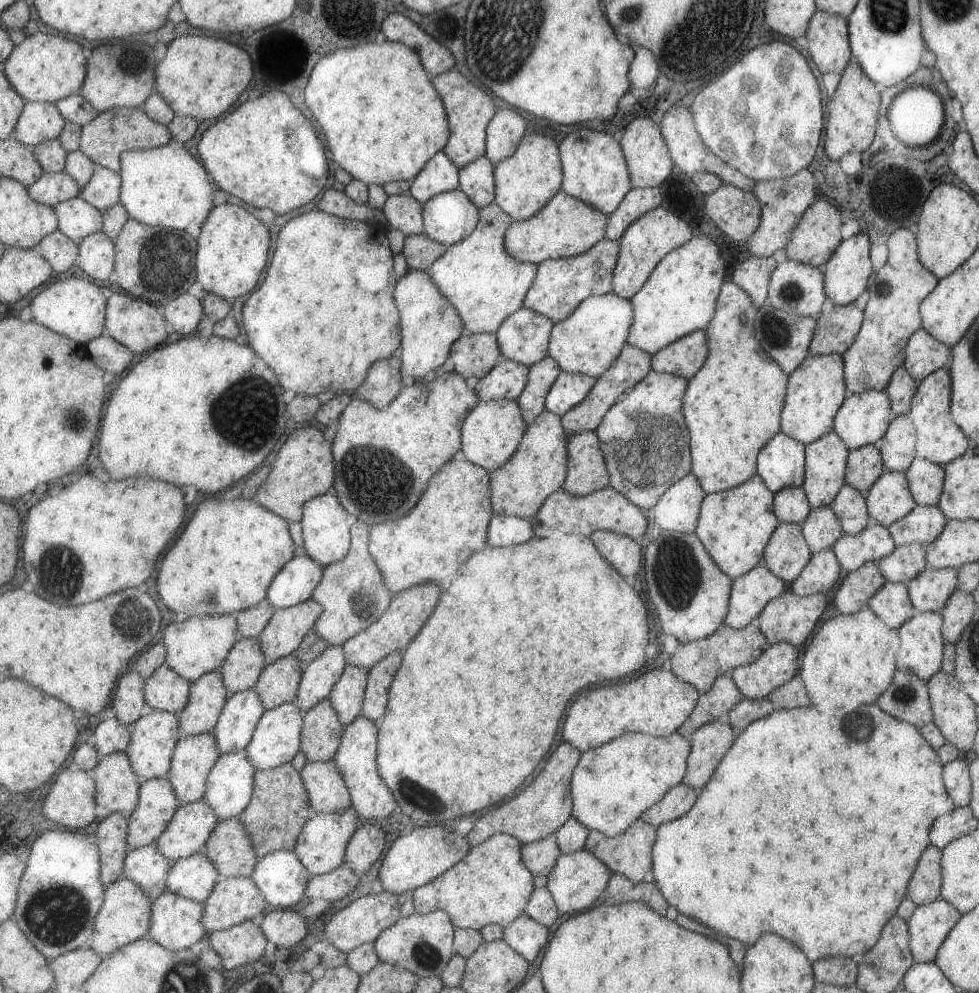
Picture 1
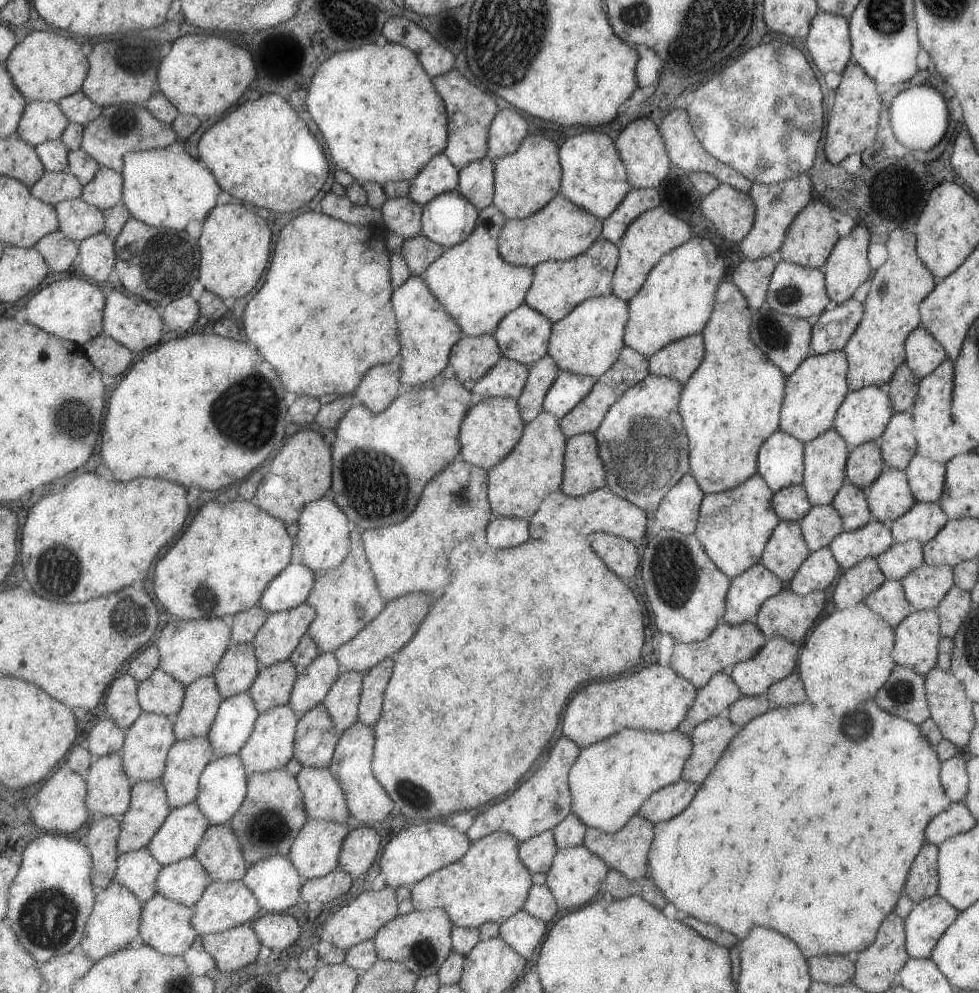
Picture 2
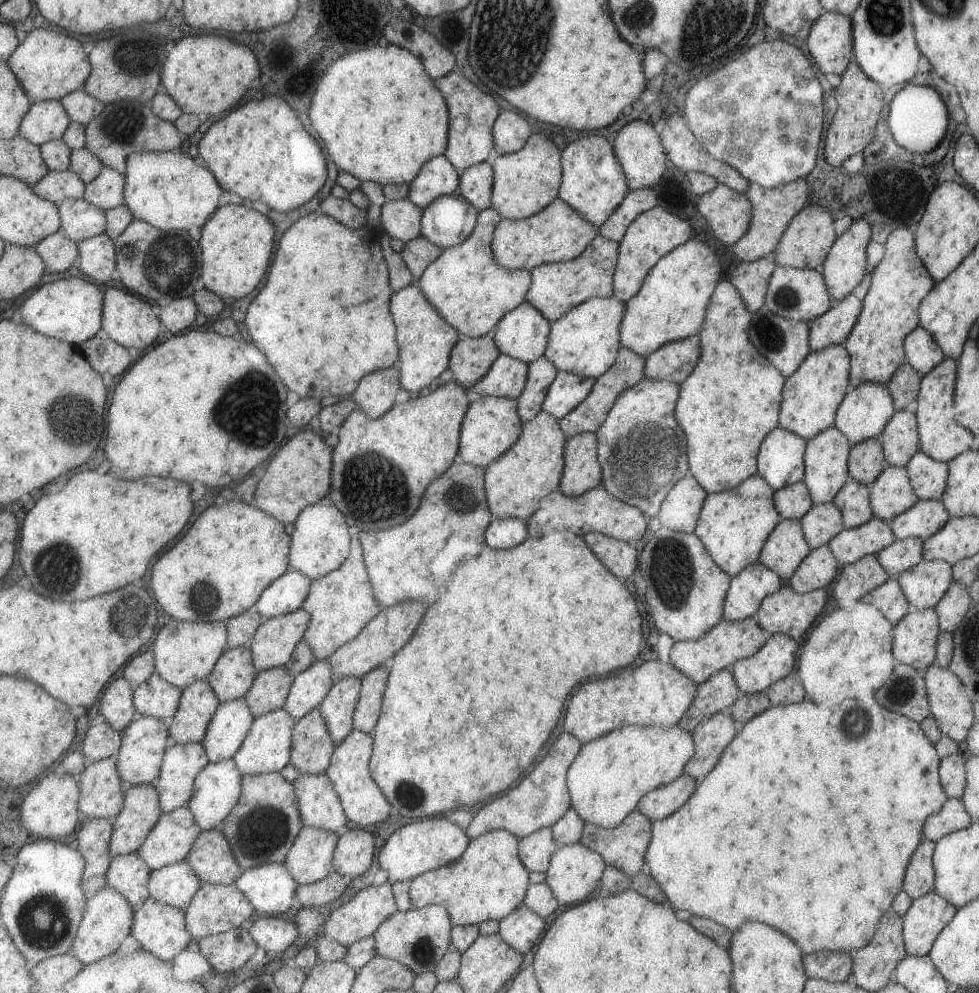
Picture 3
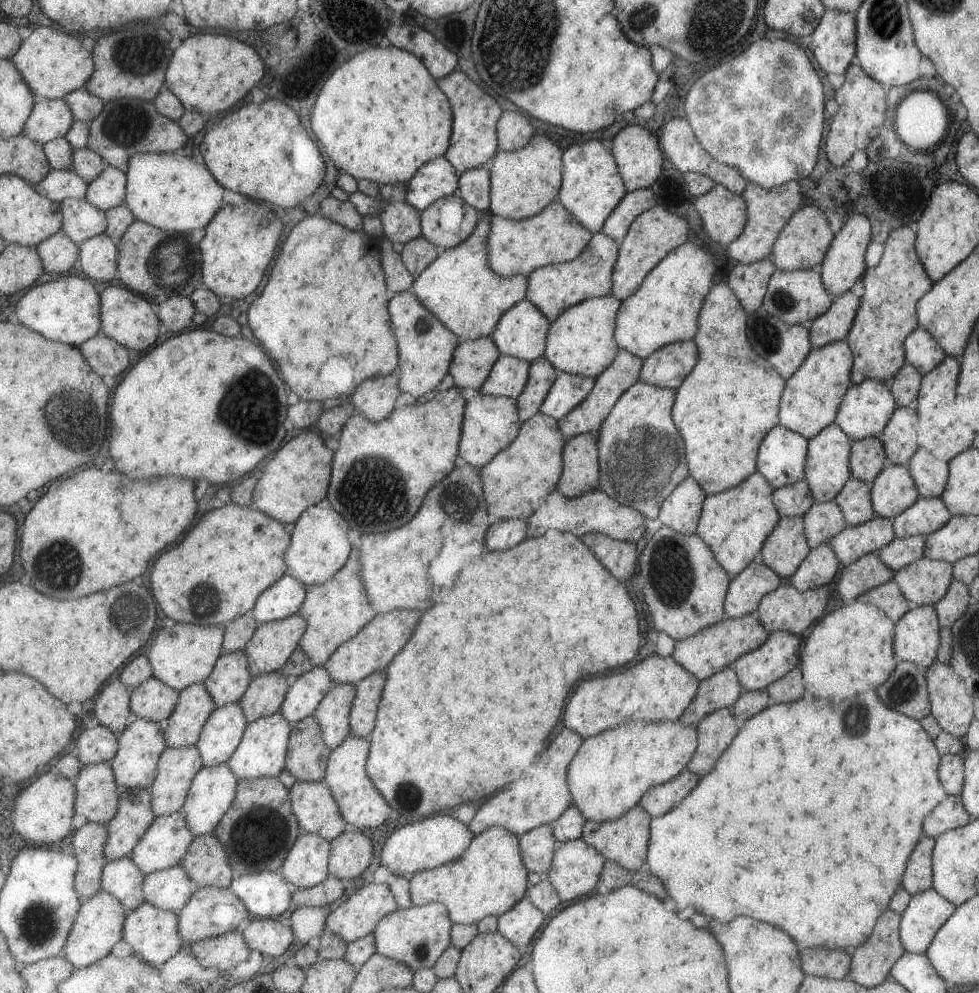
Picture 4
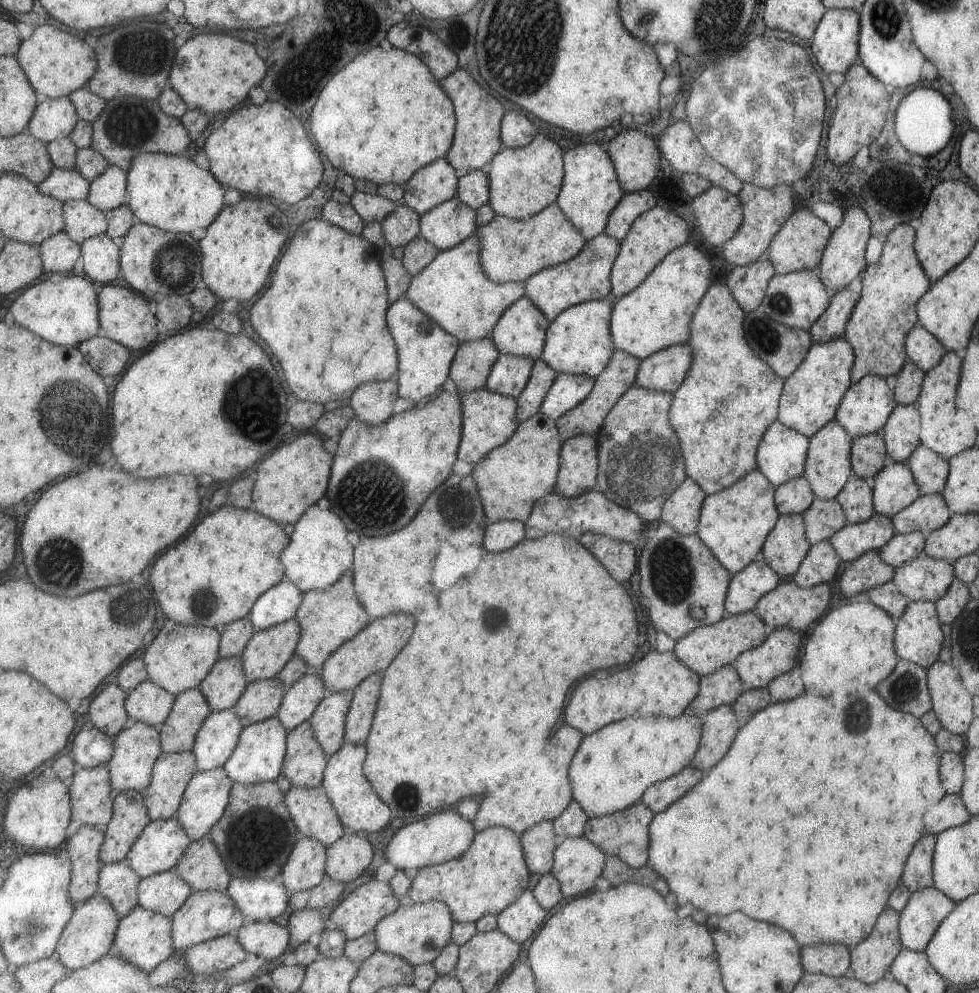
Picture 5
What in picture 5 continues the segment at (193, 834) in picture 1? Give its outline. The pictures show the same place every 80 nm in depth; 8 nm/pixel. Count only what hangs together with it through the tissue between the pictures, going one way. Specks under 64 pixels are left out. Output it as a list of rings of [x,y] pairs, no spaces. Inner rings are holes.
[[[177,817],[147,825],[127,859],[141,878],[176,868],[193,842]]]

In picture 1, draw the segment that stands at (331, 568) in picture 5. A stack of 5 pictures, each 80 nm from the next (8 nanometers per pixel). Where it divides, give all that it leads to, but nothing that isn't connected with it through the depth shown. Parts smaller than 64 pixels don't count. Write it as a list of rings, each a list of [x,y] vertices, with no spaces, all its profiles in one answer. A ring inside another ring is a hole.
[[[324,494],[308,500],[304,507],[303,544],[307,554],[319,561],[324,567],[329,567],[345,560],[352,547],[353,518],[345,510],[339,495]]]

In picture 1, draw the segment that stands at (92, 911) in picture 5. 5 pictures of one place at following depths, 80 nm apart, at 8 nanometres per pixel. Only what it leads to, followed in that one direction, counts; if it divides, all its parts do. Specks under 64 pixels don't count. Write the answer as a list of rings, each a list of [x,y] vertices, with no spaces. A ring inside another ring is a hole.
[[[122,877],[111,883],[106,888],[106,902],[96,919],[96,929],[89,946],[95,948],[97,952],[103,952],[100,955],[106,958],[125,945],[149,936],[154,914],[153,906],[154,901],[144,888],[129,877]]]

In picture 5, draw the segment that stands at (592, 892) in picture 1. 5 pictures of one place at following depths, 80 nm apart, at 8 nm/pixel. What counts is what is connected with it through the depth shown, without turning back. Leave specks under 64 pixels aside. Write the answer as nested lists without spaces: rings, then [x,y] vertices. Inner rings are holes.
[[[565,837],[558,840],[553,857],[554,866],[549,874],[555,877],[562,896],[573,898],[577,894],[585,894],[591,890],[593,880],[601,874],[607,856],[585,837]]]

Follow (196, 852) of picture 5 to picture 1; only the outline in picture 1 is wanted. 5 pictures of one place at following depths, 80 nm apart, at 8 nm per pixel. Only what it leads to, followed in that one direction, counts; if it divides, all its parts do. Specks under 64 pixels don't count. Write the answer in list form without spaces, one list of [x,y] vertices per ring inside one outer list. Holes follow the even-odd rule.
[[[240,817],[222,820],[205,854],[216,864],[222,878],[251,877],[261,859]]]

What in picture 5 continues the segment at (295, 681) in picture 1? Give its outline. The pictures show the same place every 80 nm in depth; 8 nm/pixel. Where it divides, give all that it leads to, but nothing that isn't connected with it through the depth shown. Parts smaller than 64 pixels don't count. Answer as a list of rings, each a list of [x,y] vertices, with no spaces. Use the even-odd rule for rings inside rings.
[[[277,676],[249,683],[235,706],[244,726],[277,717],[287,692],[286,684]]]

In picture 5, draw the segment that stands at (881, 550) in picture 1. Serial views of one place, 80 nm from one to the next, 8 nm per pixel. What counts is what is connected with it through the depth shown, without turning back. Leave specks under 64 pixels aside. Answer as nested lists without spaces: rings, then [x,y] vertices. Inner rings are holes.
[[[874,513],[857,524],[846,524],[828,539],[837,556],[845,564],[869,551],[878,551],[895,535],[890,517]]]

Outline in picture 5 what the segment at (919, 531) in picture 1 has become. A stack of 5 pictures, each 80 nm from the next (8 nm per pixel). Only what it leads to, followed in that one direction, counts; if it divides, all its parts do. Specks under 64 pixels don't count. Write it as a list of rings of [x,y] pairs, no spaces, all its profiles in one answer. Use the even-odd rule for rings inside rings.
[[[941,494],[919,495],[909,506],[896,512],[890,519],[897,535],[921,531],[927,534],[941,528],[951,513]]]

